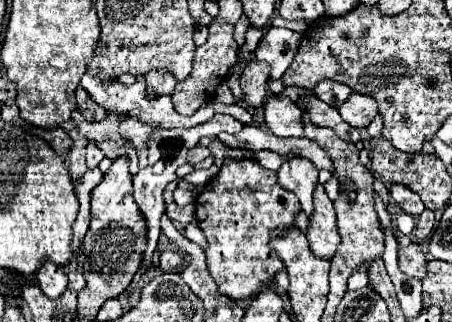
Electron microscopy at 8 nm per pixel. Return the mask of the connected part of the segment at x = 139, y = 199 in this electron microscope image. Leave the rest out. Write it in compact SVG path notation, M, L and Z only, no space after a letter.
M215 114L211 120L207 120L205 124L199 124L195 128L175 128L175 130L159 130L155 132L151 138L149 138L149 164L147 168L139 170L137 176L133 176L133 196L135 196L135 202L137 206L141 208L145 220L147 220L147 250L145 250L145 256L143 256L143 266L149 268L151 266L151 256L155 252L155 246L157 246L157 240L159 240L159 220L161 220L161 214L165 214L165 206L163 206L163 190L165 186L175 180L175 170L185 164L185 156L187 156L187 150L191 146L197 144L199 138L203 136L217 136L219 132L227 132L227 134L237 134L239 130L243 128L243 124L239 120L235 120L233 116L227 116L227 114Z

